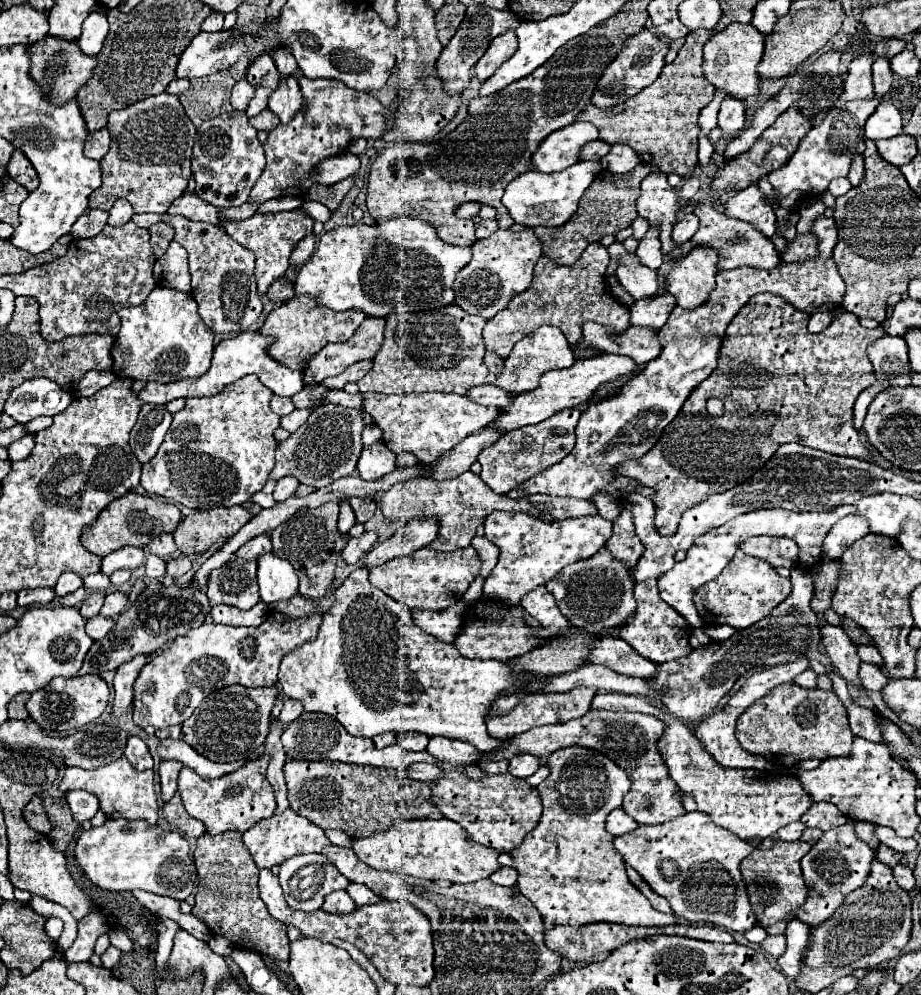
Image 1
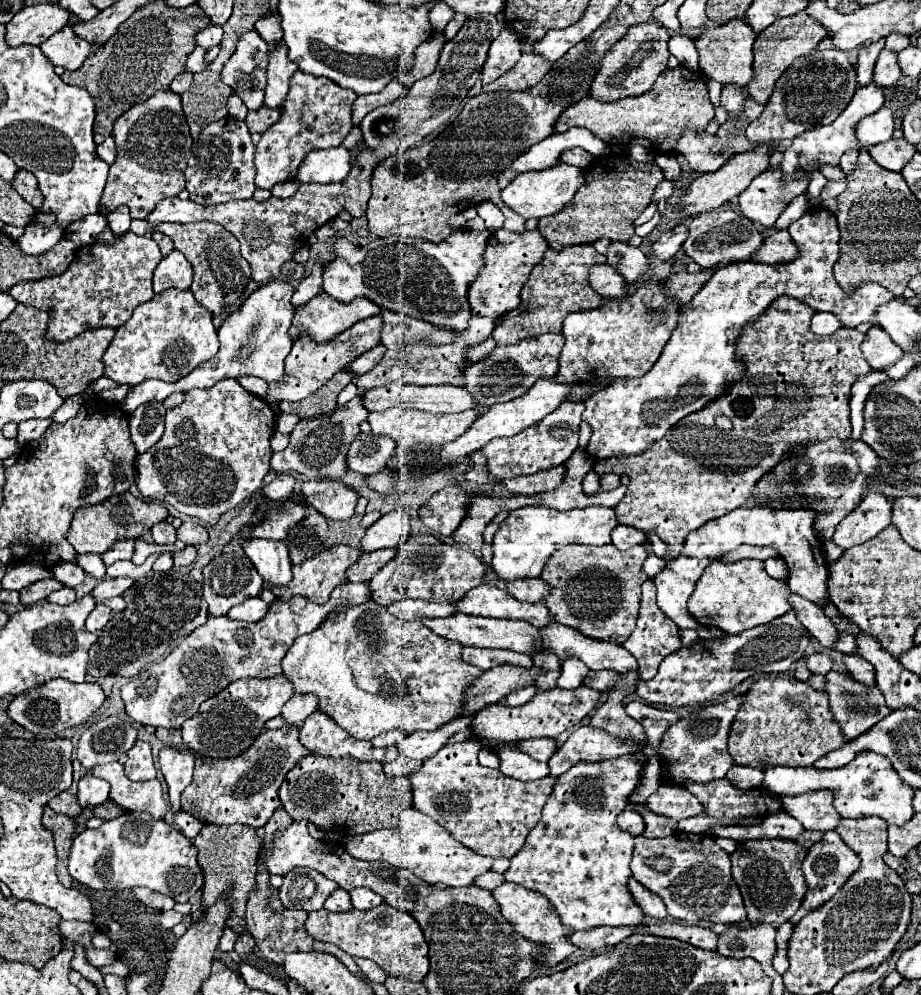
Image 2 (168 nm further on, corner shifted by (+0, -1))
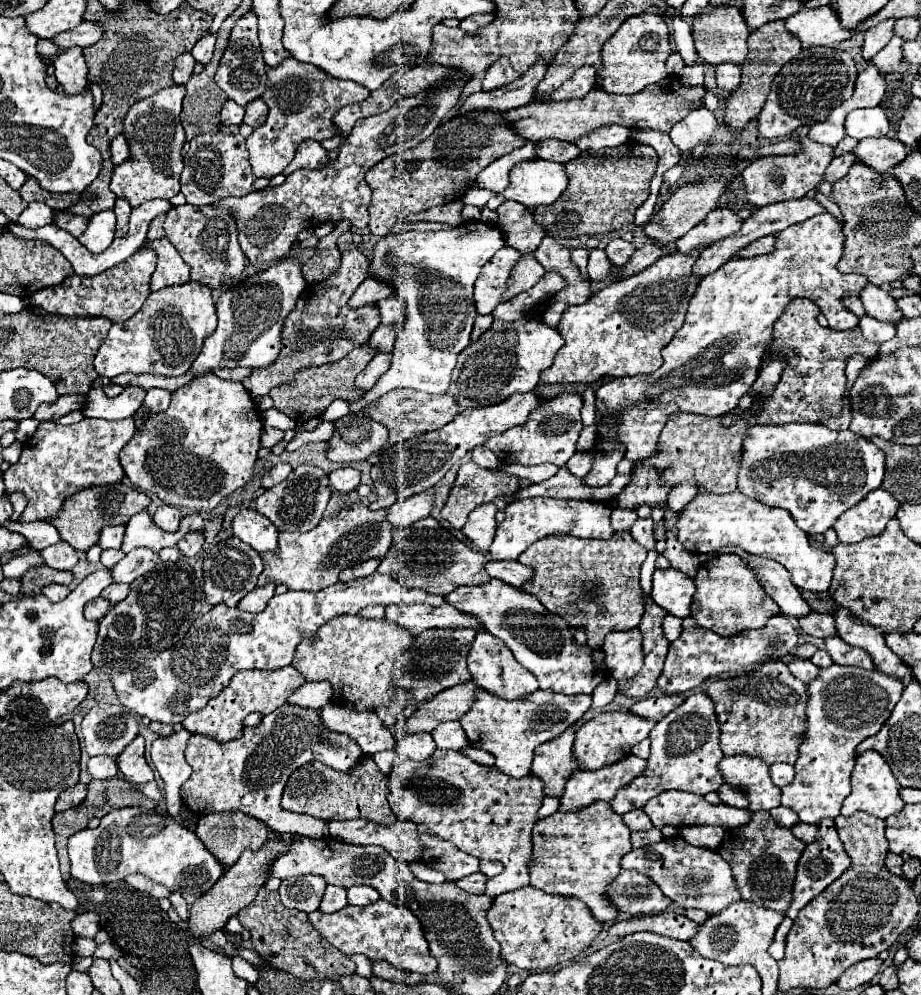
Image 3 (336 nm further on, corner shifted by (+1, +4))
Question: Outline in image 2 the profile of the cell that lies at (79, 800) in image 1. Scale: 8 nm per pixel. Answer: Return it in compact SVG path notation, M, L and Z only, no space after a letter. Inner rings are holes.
M84 774L78 782L78 800L82 802L82 808L94 808L96 804L106 802L108 792L110 792L108 782L98 776Z

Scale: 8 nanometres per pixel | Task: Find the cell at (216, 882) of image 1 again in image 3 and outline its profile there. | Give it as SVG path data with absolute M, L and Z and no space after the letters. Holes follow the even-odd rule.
M225 811L225 813L217 813L217 815L203 815L197 821L197 829L195 829L197 837L201 839L201 843L213 853L213 857L225 867L229 869L245 849L261 849L263 843L267 841L267 833L269 827L253 817L247 817L239 811Z

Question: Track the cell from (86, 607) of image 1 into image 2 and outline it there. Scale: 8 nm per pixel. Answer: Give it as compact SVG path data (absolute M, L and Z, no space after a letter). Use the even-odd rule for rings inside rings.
M104 578L100 580L100 584L92 590L96 602L102 602L106 598L114 598L114 596L122 596L124 590L128 590L128 586L132 586L134 580L132 578Z

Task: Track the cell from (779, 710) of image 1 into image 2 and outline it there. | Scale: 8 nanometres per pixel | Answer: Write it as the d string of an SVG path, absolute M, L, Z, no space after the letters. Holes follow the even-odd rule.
M776 674L774 678L760 678L756 680L746 694L742 696L744 702L732 722L730 736L728 736L728 750L738 766L750 766L758 770L768 770L774 766L812 766L824 754L838 750L844 746L842 734L834 720L830 718L830 708L826 704L826 692L818 692L810 688L806 682L796 680L790 674Z

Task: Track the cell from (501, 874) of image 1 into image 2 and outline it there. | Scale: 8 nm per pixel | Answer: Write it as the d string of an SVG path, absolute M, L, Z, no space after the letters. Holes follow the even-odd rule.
M492 870L490 872L486 872L486 874L482 874L482 876L478 876L476 880L474 880L474 884L478 886L478 888L484 888L484 890L494 890L494 888L498 888L498 886L502 886L504 884L504 878L502 878L502 874L494 874Z

